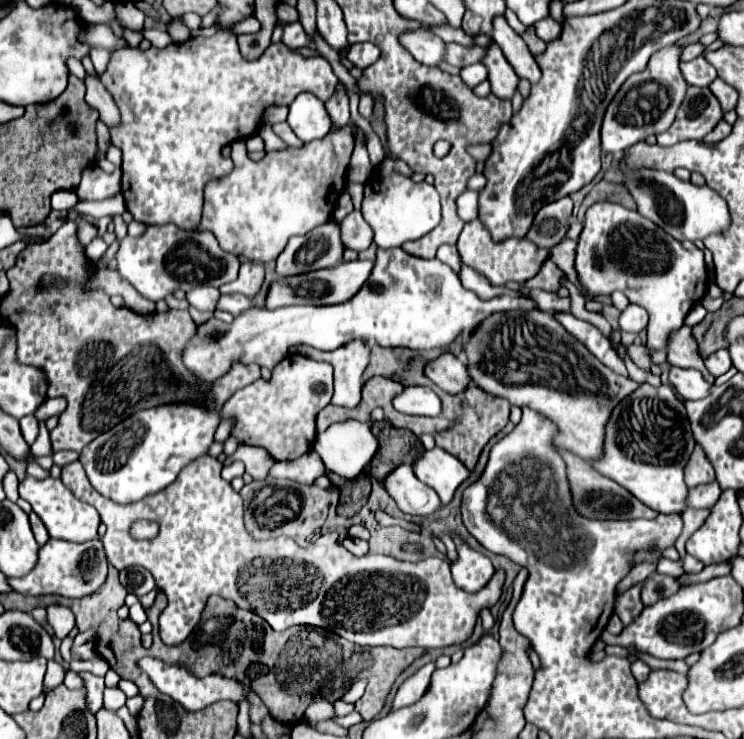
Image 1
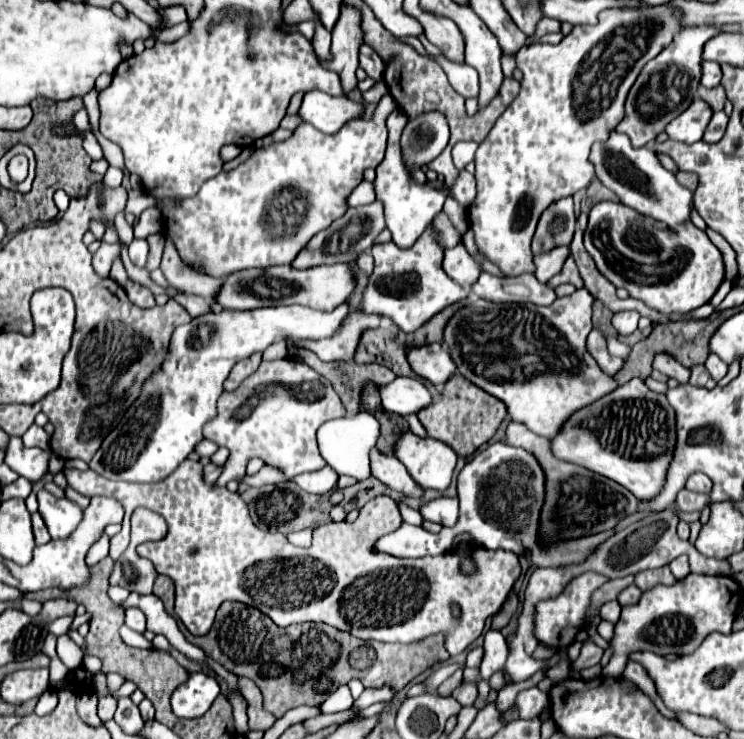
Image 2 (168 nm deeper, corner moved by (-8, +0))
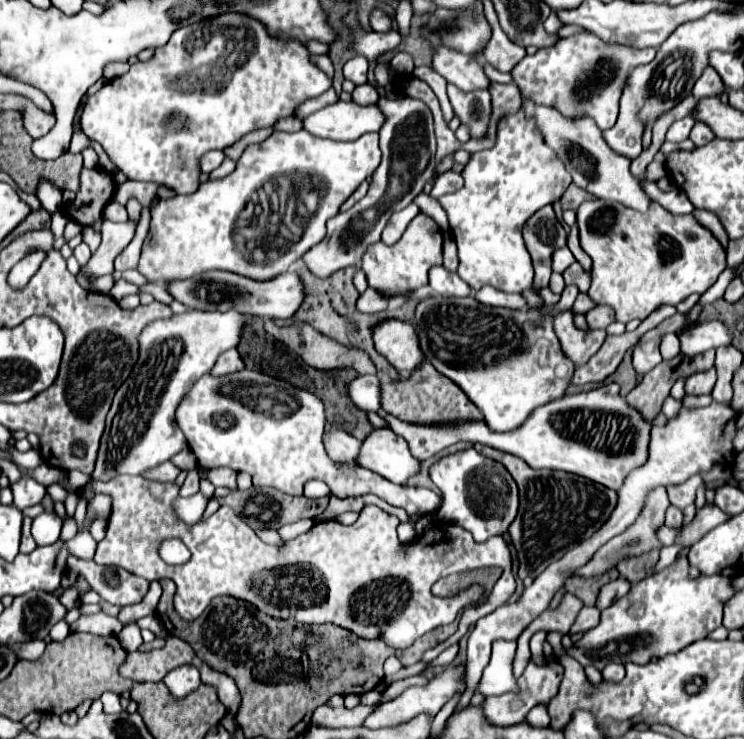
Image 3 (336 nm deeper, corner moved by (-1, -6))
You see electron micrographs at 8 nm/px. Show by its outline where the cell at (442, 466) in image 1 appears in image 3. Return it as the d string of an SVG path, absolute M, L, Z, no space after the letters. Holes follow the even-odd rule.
M389 427L373 429L367 435L357 463L397 485L407 483L407 479L419 471L419 461L411 455L405 439Z

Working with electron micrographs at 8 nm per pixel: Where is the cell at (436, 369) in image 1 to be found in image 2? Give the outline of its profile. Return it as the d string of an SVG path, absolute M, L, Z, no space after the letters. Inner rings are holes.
M430 343L424 347L410 347L408 361L414 373L432 381L434 385L448 383L448 379L452 379L452 375L456 373L454 359L448 357L448 351L438 343Z

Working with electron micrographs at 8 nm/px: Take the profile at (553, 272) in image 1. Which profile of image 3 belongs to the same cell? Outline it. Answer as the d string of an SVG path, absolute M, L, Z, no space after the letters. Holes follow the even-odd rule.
M575 261L573 265L569 265L569 267L563 271L563 277L565 277L565 283L567 283L567 285L575 283L581 293L585 293L585 291L589 289L589 283L591 283L589 273L587 273L577 261Z

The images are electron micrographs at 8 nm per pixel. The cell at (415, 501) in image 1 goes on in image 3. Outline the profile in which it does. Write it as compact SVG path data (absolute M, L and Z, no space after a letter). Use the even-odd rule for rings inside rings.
M337 429L337 433L329 433L329 431L323 433L323 445L325 445L327 455L333 461L337 461L337 463L341 463L341 461L355 463L361 441L357 441L353 435Z

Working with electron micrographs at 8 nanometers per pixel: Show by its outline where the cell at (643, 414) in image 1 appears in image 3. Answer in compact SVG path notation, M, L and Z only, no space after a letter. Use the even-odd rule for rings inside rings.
M603 385L589 393L579 395L565 395L559 401L551 401L549 405L541 405L535 409L525 425L509 433L497 433L487 429L485 421L449 421L449 423L429 423L429 425L415 425L407 421L399 421L397 417L385 413L383 409L377 411L387 425L401 435L413 457L429 459L443 451L445 447L459 443L459 441L477 441L489 447L501 449L505 453L521 457L533 469L557 469L575 473L581 477L589 477L609 489L619 489L623 479L629 475L631 469L641 467L647 461L647 447L649 447L649 431L651 425L645 421L637 409L629 407L625 399L619 397L619 385Z

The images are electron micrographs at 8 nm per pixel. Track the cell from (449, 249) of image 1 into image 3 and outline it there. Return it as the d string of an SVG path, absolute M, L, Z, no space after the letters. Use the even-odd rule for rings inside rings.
M437 265L429 271L429 287L445 297L469 297L471 287L457 275L447 271L443 265Z

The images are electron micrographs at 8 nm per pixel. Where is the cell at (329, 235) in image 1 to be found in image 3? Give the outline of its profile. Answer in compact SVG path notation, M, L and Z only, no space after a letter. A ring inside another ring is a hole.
M413 97L379 99L387 121L381 127L381 163L373 171L367 195L349 211L339 213L327 221L327 235L321 243L303 255L303 263L317 277L329 277L337 269L361 265L361 253L381 239L381 231L395 211L405 209L427 181L435 177L435 131L429 107Z

